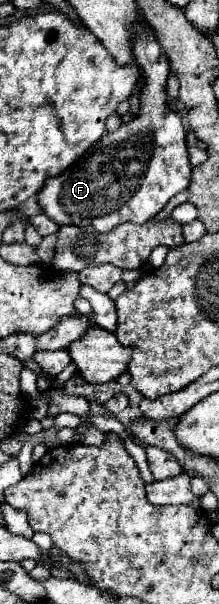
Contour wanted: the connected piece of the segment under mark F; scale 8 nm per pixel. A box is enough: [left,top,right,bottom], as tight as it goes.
[36,24,192,232]

